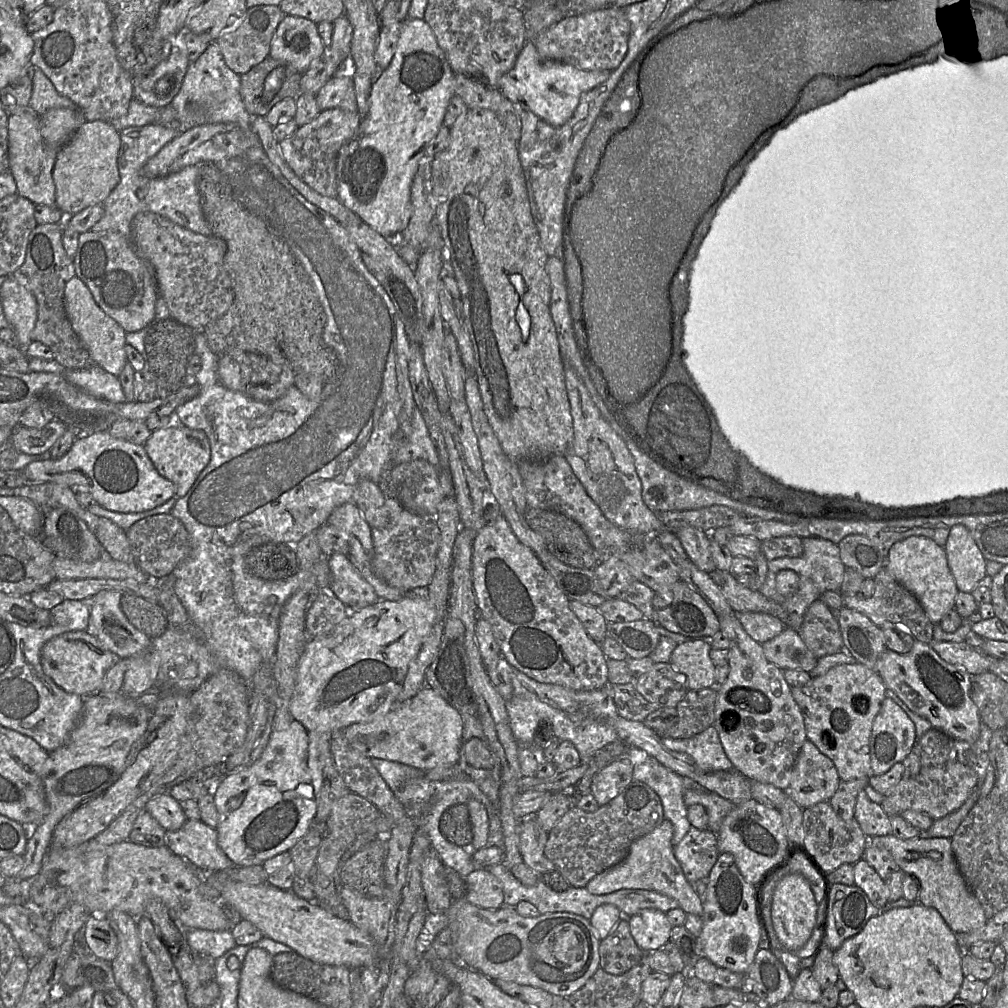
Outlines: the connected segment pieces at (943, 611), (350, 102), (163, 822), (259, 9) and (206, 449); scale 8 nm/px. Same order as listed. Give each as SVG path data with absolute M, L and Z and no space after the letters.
M913 536L895 543L889 550L886 568L902 587L916 597L934 625L939 625L944 616L954 609L959 590L948 566L945 549L933 540L926 537Z
M339 69L319 90L316 99L321 111L333 108L358 110L353 81L347 70Z
M169 794L151 798L145 805L148 812L166 831L177 831L187 821L180 803Z
M260 5L248 8L242 22L234 30L221 34L216 40L228 68L243 75L267 58L275 31L285 16L279 6Z
M180 423L152 431L144 443L144 448L158 472L172 481L176 488L176 497L187 494L202 470L211 458L211 447L207 435L201 430L188 428Z

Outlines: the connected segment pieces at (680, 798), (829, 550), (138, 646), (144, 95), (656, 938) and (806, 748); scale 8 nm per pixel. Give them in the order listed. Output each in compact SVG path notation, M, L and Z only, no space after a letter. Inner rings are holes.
M642 756L636 759L632 779L648 785L659 797L664 818L673 826L672 845L675 847L690 830L684 793L688 785L683 777L656 759Z
M813 536L801 538L801 540L803 544L803 554L801 557L784 557L768 561L767 576L759 590L765 597L783 607L786 628L791 628L798 632L810 605L825 591L840 591L846 572L846 567L840 559L840 551L836 544ZM782 570L794 571L800 577L798 590L788 599L784 599L776 591L776 576Z
M102 590L93 597L88 632L96 636L106 649L127 659L146 651L151 645L151 638L134 627L123 613L120 606L122 594L117 590Z
M183 33L171 40L169 56L148 75L133 78L133 98L155 108L170 105L178 94L190 62L186 55Z
M644 909L627 921L635 943L644 953L657 951L670 942L672 926L660 910Z
M806 739L792 770L788 794L805 809L820 802L828 802L840 782L833 761Z

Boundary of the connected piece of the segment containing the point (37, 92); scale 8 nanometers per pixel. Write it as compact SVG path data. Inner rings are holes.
M32 68L32 84L29 108L37 115L43 115L52 108L77 109L74 102L56 90L40 68Z

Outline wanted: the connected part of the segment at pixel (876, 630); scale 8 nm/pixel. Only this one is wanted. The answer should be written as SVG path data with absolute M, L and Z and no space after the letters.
M843 606L837 617L844 647L855 660L875 669L878 658L887 649L883 629L864 614Z

